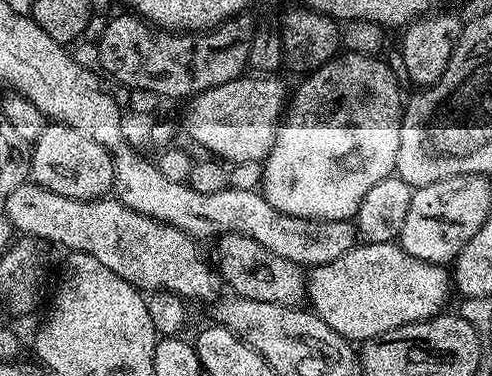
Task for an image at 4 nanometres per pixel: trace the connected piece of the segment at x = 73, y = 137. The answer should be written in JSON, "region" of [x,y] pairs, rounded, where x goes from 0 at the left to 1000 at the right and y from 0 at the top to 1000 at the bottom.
{"region":[[[98,327],[61,399],[59,471],[71,489],[159,535],[197,535],[228,511],[234,489],[234,426],[213,388],[189,380],[181,359],[165,359],[165,348],[138,332]]]}

